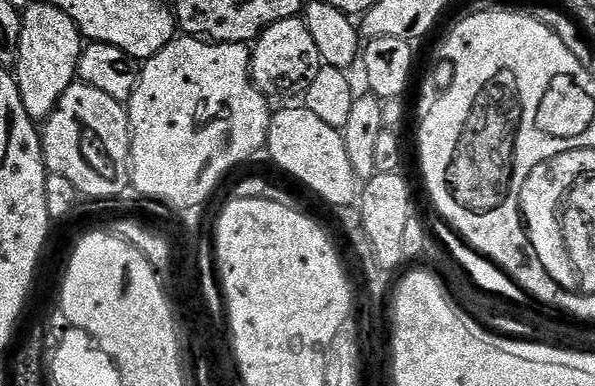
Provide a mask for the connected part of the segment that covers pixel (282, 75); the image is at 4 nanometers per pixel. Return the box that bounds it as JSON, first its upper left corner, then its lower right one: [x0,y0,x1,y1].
[250,17,323,97]

